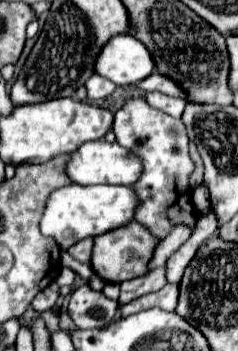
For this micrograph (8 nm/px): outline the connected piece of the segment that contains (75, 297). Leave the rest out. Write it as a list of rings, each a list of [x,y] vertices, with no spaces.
[[[81,285],[71,293],[69,315],[79,329],[99,329],[113,321],[119,303],[107,299],[101,291]]]

